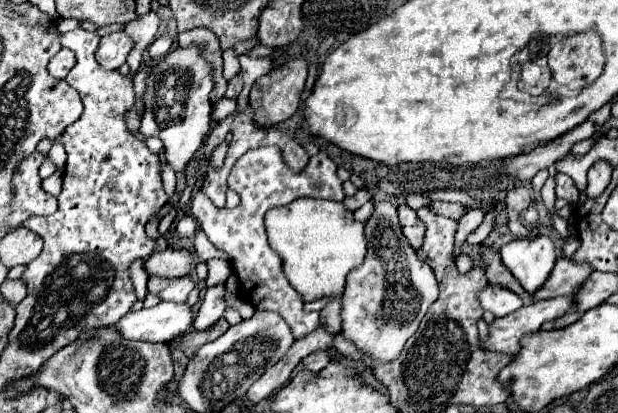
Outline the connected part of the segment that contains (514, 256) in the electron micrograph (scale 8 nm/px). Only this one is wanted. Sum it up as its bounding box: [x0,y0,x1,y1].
[499,235,557,295]

